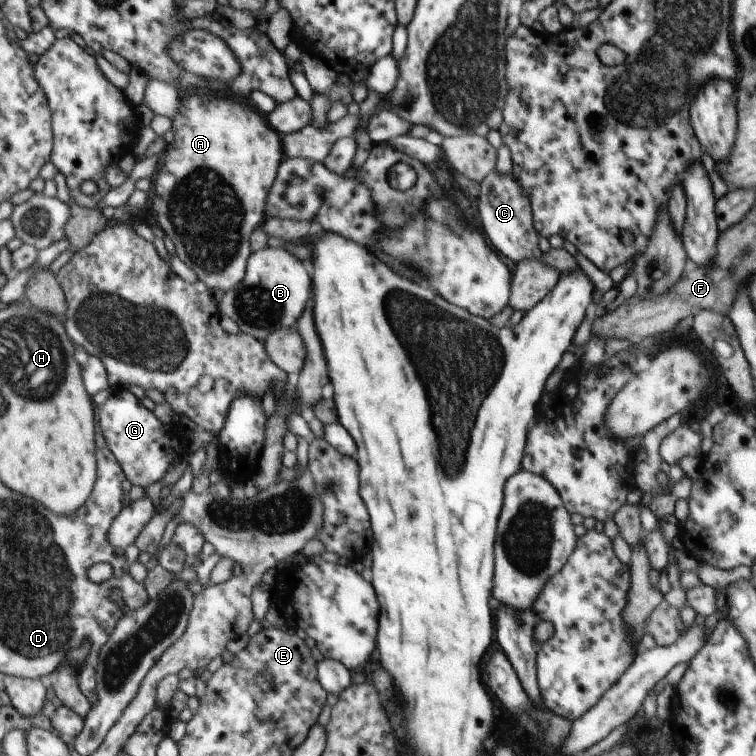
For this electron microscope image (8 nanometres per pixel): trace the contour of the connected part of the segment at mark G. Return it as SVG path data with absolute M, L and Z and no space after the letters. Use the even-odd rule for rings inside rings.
M133 392L113 394L101 410L101 430L106 446L115 454L132 485L143 488L159 482L169 472L171 464L177 458L187 455L191 433L181 425L173 422L165 424Z

